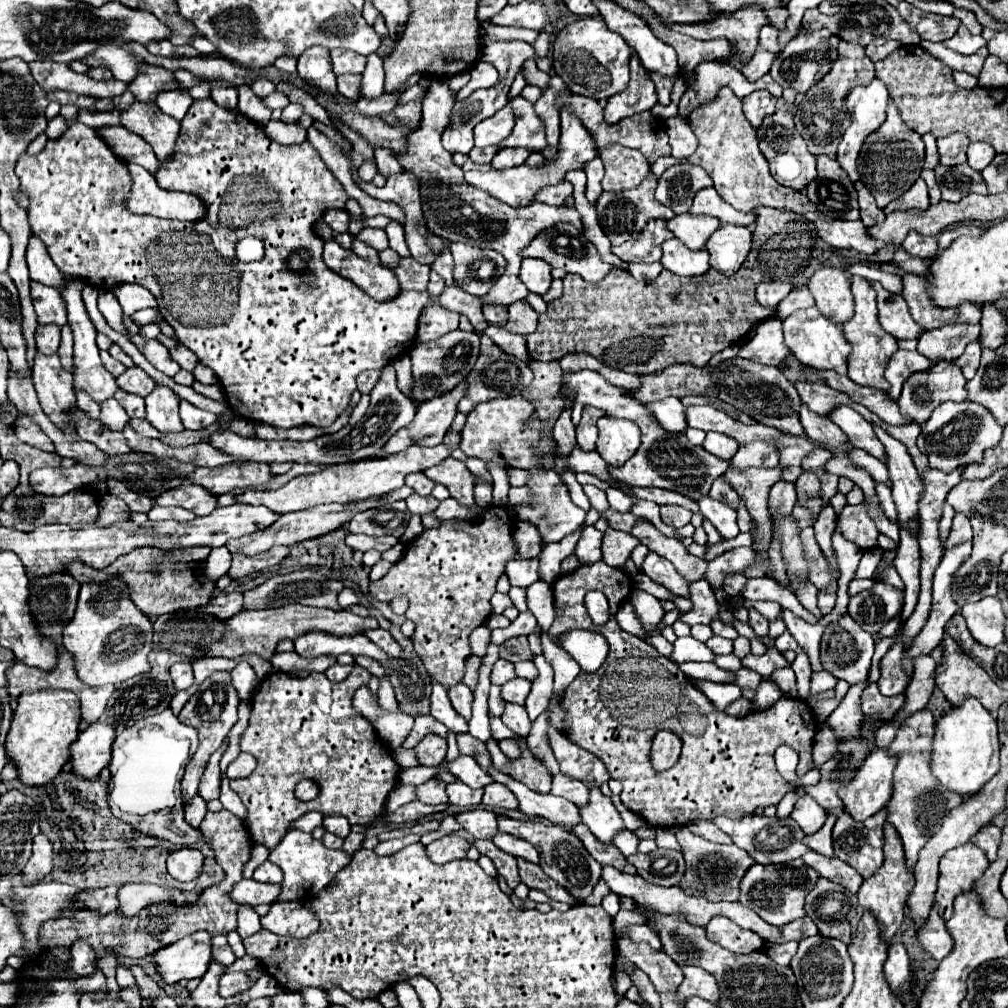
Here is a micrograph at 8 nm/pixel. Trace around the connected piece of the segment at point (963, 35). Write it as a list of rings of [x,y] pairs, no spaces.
[[[959,27],[957,33],[945,41],[945,45],[961,55],[973,55],[977,49],[985,47],[985,39],[981,35],[971,35],[967,27]]]

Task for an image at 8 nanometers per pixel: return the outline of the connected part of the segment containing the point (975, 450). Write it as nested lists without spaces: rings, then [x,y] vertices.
[[[963,401],[963,403],[941,403],[929,421],[925,423],[917,447],[921,453],[927,455],[929,467],[937,471],[953,471],[961,465],[971,465],[971,463],[981,463],[985,449],[997,445],[1001,441],[1003,427],[995,421],[995,417],[981,405]]]

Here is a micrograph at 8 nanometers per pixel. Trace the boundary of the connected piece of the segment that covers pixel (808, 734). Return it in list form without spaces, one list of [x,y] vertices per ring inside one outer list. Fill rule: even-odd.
[[[667,657],[661,659],[661,663],[665,663],[665,671],[677,679],[685,707],[697,707],[697,711],[701,711],[701,725],[683,725],[683,729],[675,729],[683,741],[681,757],[675,767],[663,773],[655,775],[649,761],[651,741],[657,729],[645,727],[645,731],[637,731],[637,727],[621,727],[621,723],[609,715],[609,707],[601,703],[601,675],[579,673],[565,689],[563,699],[563,709],[567,713],[565,735],[569,741],[591,751],[607,765],[611,777],[623,783],[623,805],[645,819],[649,825],[687,825],[697,819],[713,821],[719,815],[741,819],[743,815],[753,813],[757,807],[777,805],[789,791],[795,789],[775,769],[773,753],[779,745],[789,745],[797,751],[797,775],[809,771],[809,761],[811,769],[815,767],[815,713],[803,699],[791,699],[783,695],[773,707],[765,711],[751,711],[745,717],[731,717],[719,711],[699,689],[695,689],[679,665],[671,663]],[[689,731],[701,731],[701,735],[689,735]]]

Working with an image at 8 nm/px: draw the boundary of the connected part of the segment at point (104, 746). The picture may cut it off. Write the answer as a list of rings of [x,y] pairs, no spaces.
[[[105,721],[91,723],[85,731],[81,731],[71,747],[73,773],[87,781],[95,779],[109,765],[113,739],[115,729]]]

